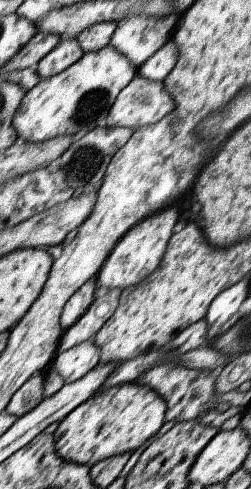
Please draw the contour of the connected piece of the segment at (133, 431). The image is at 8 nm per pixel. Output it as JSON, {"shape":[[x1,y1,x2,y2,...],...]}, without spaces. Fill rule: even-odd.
{"shape":[[139,382,101,389,62,419,54,432,56,454,66,462,91,467,108,457,133,453,165,423,166,401,154,389]]}

